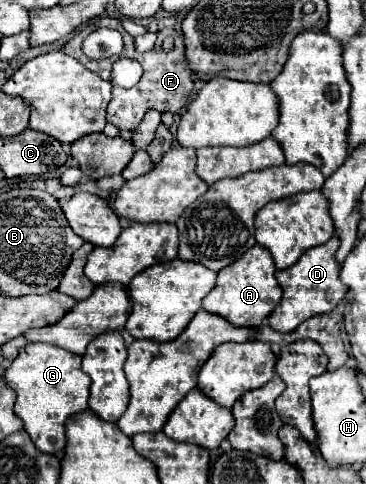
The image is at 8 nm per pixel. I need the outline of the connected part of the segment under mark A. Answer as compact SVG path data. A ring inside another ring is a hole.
M253 245L243 257L231 263L227 269L217 273L215 289L203 299L203 309L227 319L235 327L257 329L265 317L275 311L275 305L281 301L281 287L275 279L275 263L271 253L261 245Z

